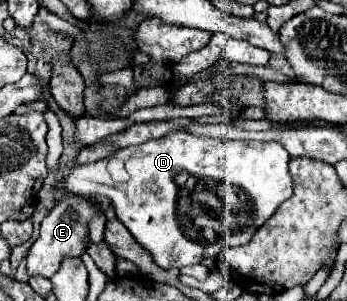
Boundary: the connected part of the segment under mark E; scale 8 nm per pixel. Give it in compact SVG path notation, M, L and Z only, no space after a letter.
M66 197L62 203L58 203L48 217L42 221L42 229L40 229L40 237L36 239L36 243L32 245L28 257L26 257L26 271L28 277L52 277L58 267L60 267L60 255L76 255L80 257L82 249L84 249L84 239L88 235L88 221L92 219L92 215L96 213L96 207L88 205L88 201L84 201L82 197Z

